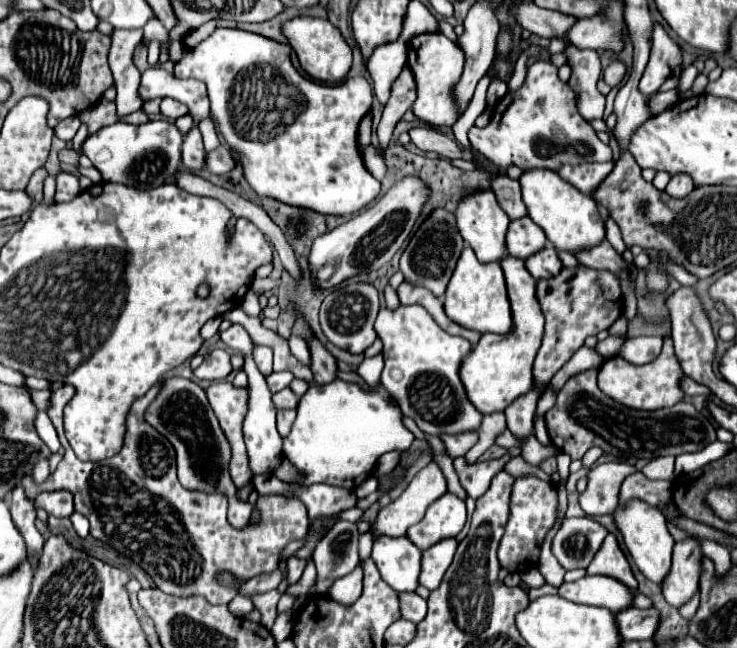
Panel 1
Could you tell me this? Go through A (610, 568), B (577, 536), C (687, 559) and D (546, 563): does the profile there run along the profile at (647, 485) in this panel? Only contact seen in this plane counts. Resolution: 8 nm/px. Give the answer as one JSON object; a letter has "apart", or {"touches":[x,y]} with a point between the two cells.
{"A":"apart","B":"apart","C":"apart","D":"apart"}

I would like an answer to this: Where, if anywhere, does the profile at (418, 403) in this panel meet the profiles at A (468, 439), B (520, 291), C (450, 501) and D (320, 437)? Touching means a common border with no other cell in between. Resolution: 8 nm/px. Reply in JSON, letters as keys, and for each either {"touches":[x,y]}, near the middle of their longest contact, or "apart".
{"A":{"touches":[457,433]},"B":{"touches":[463,385]},"C":"apart","D":{"touches":[392,399]}}

